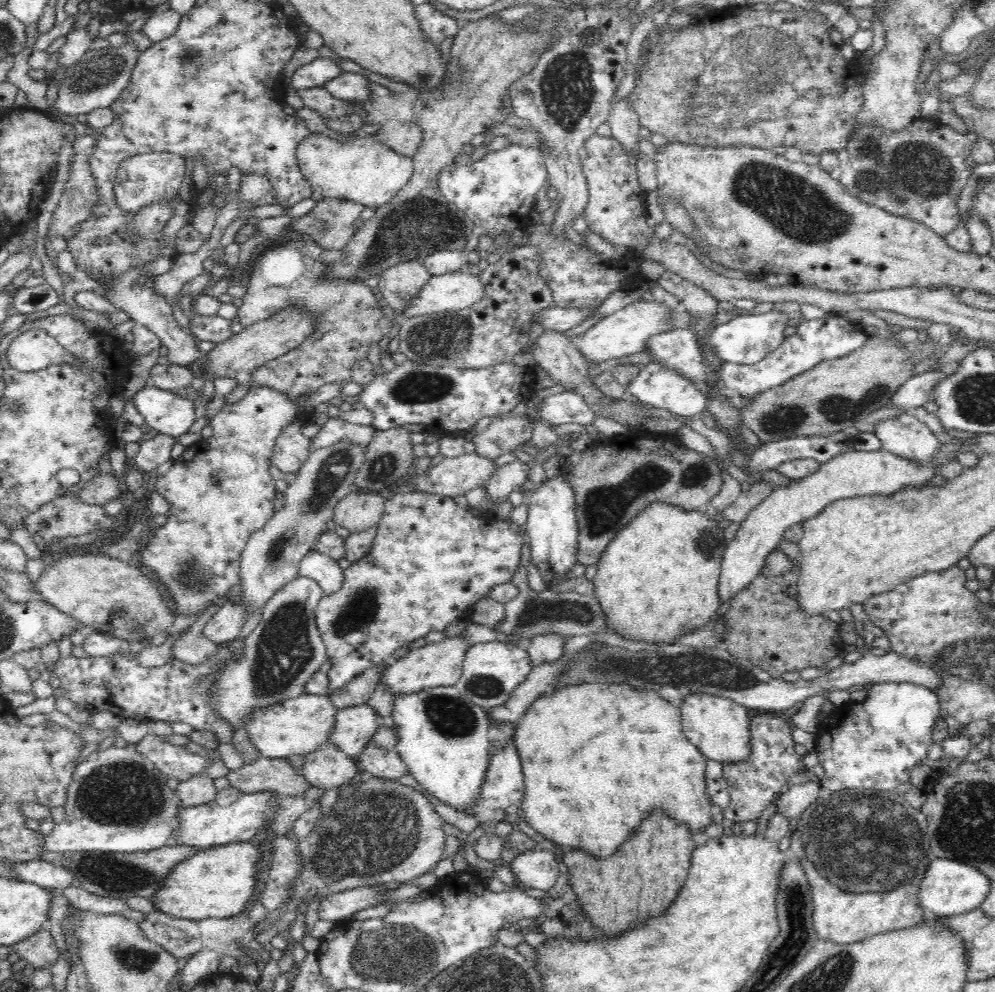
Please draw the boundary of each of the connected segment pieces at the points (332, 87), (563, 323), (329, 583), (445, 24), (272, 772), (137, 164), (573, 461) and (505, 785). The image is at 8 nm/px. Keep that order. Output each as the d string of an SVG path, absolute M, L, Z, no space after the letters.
M343 72L336 78L327 80L323 87L334 97L342 100L366 102L372 91L368 87L368 77L359 73Z
M548 307L547 309L539 310L534 314L532 323L541 322L547 329L553 329L554 331L565 332L581 324L587 319L593 311L597 308L566 308L566 307Z
M308 551L300 561L299 576L316 580L323 588L323 594L337 591L344 582L343 569L332 557L316 551Z
M428 2L415 6L415 17L420 23L423 35L434 46L439 46L458 34L458 21L441 11L438 11Z
M262 755L254 763L244 763L242 767L230 770L226 778L229 780L230 787L244 793L272 791L281 796L304 797L304 792L311 787L302 773L302 768L294 768L288 758L267 758Z
M146 153L139 154L132 158L124 160L120 164L116 182L114 184L114 197L118 202L118 207L128 215L138 215L141 209L151 206L161 201L168 201L175 197L185 195L185 201L190 204L192 219L195 211L201 211L200 205L202 204L202 196L204 191L199 191L195 187L191 191L185 183L189 178L189 166L187 162L179 156L178 153Z
M641 427L628 432L626 438L608 437L608 442L596 442L593 450L587 448L583 451L572 451L569 448L570 441L561 442L559 454L553 456L562 462L566 481L574 489L576 520L579 526L576 560L586 567L599 561L616 533L628 525L646 505L662 501L686 510L705 512L709 510L710 500L721 492L724 484L722 469L716 463L716 458L689 449L681 443L676 432L651 433Z
M509 742L504 748L499 748L497 754L490 758L488 768L484 777L483 785L479 792L477 806L480 808L508 808L512 804L519 806L524 796L525 782L520 757L514 744Z

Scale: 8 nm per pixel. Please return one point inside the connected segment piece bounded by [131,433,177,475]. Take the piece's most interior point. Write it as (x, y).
(155, 451)

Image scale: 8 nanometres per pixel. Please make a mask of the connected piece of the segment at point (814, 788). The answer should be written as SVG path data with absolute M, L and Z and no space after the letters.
M814 781L789 785L777 799L777 812L794 822L819 797L823 789L821 784Z

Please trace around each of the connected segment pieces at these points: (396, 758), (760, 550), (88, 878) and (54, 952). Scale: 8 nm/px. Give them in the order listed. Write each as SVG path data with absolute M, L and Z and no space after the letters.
M373 740L370 741L356 759L363 775L384 780L398 780L404 774L408 774L408 767L397 752L388 752L376 746Z
M956 438L952 443L941 443L936 458L930 464L917 464L882 448L876 451L856 451L853 448L821 463L820 470L814 474L793 480L790 486L774 489L764 502L748 514L734 539L727 543L719 578L720 605L730 601L756 578L765 566L768 555L778 548L787 528L815 517L820 510L836 500L873 494L891 495L906 485L924 485L931 478L936 478L942 465L956 459L956 450L961 447L962 440L965 439Z
M166 845L148 852L75 852L67 862L67 867L78 878L81 888L102 897L127 899L142 897L148 900L156 895L164 878L176 868L180 862L198 852L198 848L188 845Z
M40 929L36 934L32 934L12 947L15 948L20 958L29 962L34 968L49 969L60 954L50 931L45 929Z

